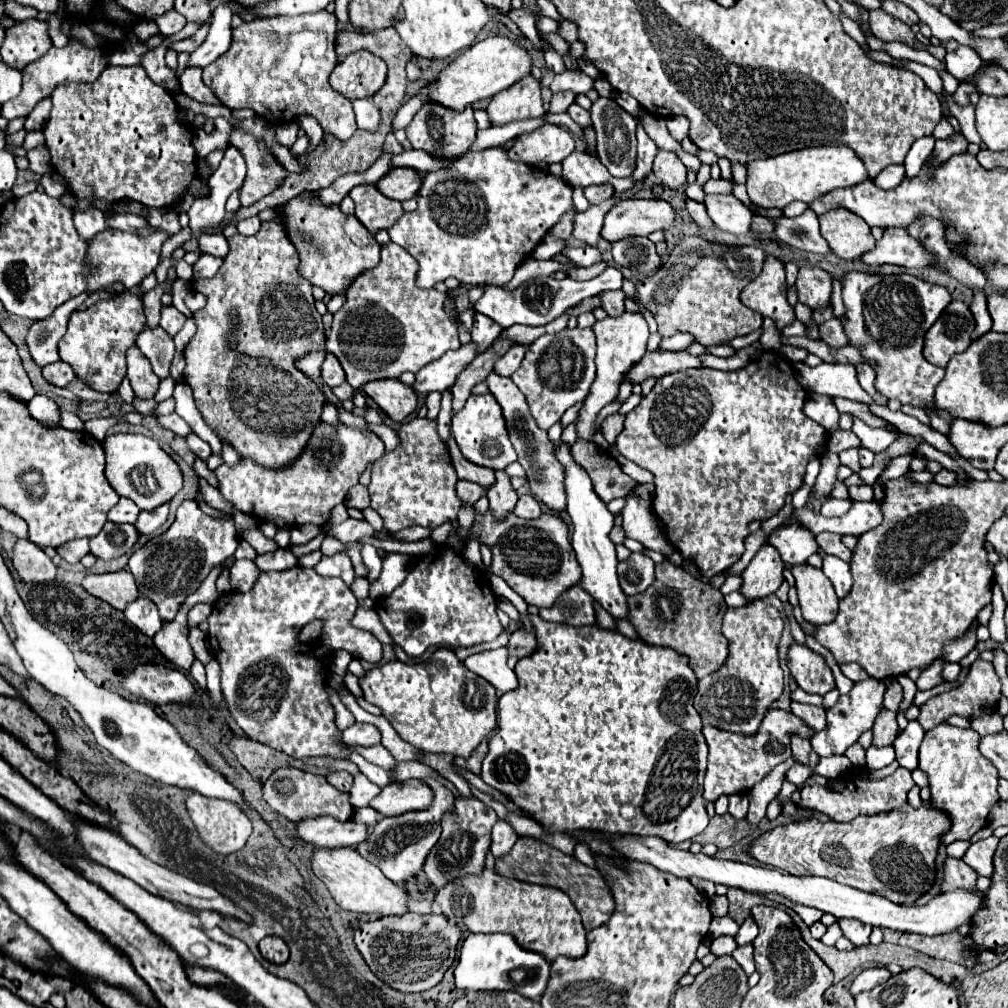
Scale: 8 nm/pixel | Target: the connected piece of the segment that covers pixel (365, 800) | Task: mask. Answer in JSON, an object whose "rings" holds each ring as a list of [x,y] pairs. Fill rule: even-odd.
{"rings":[[[359,774],[359,776],[355,778],[353,788],[349,790],[349,794],[351,794],[351,804],[355,804],[355,808],[367,806],[379,792],[381,792],[379,786],[375,786],[373,782],[369,782],[369,780],[365,778],[365,774]]]}

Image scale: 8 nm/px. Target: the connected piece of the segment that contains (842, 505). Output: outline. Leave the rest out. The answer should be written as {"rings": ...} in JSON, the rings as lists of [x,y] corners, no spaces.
{"rings":[[[829,498],[821,506],[821,516],[825,516],[825,518],[841,516],[841,514],[847,512],[849,506],[851,506],[851,500],[835,500],[835,498]]]}

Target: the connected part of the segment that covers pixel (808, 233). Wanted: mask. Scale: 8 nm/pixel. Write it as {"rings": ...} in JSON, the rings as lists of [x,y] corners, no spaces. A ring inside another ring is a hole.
{"rings":[[[807,208],[801,216],[797,218],[777,218],[777,230],[775,234],[789,246],[805,250],[805,252],[815,252],[815,254],[827,254],[831,248],[827,248],[827,240],[821,238],[819,232],[819,218],[811,208]]]}

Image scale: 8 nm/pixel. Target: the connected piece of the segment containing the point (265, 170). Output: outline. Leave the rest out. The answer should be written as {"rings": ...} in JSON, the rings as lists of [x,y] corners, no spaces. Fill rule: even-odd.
{"rings":[[[233,128],[231,144],[241,150],[247,162],[247,178],[239,190],[239,202],[241,206],[251,206],[273,192],[283,182],[287,172],[279,166],[265,144],[261,144],[253,136]]]}

